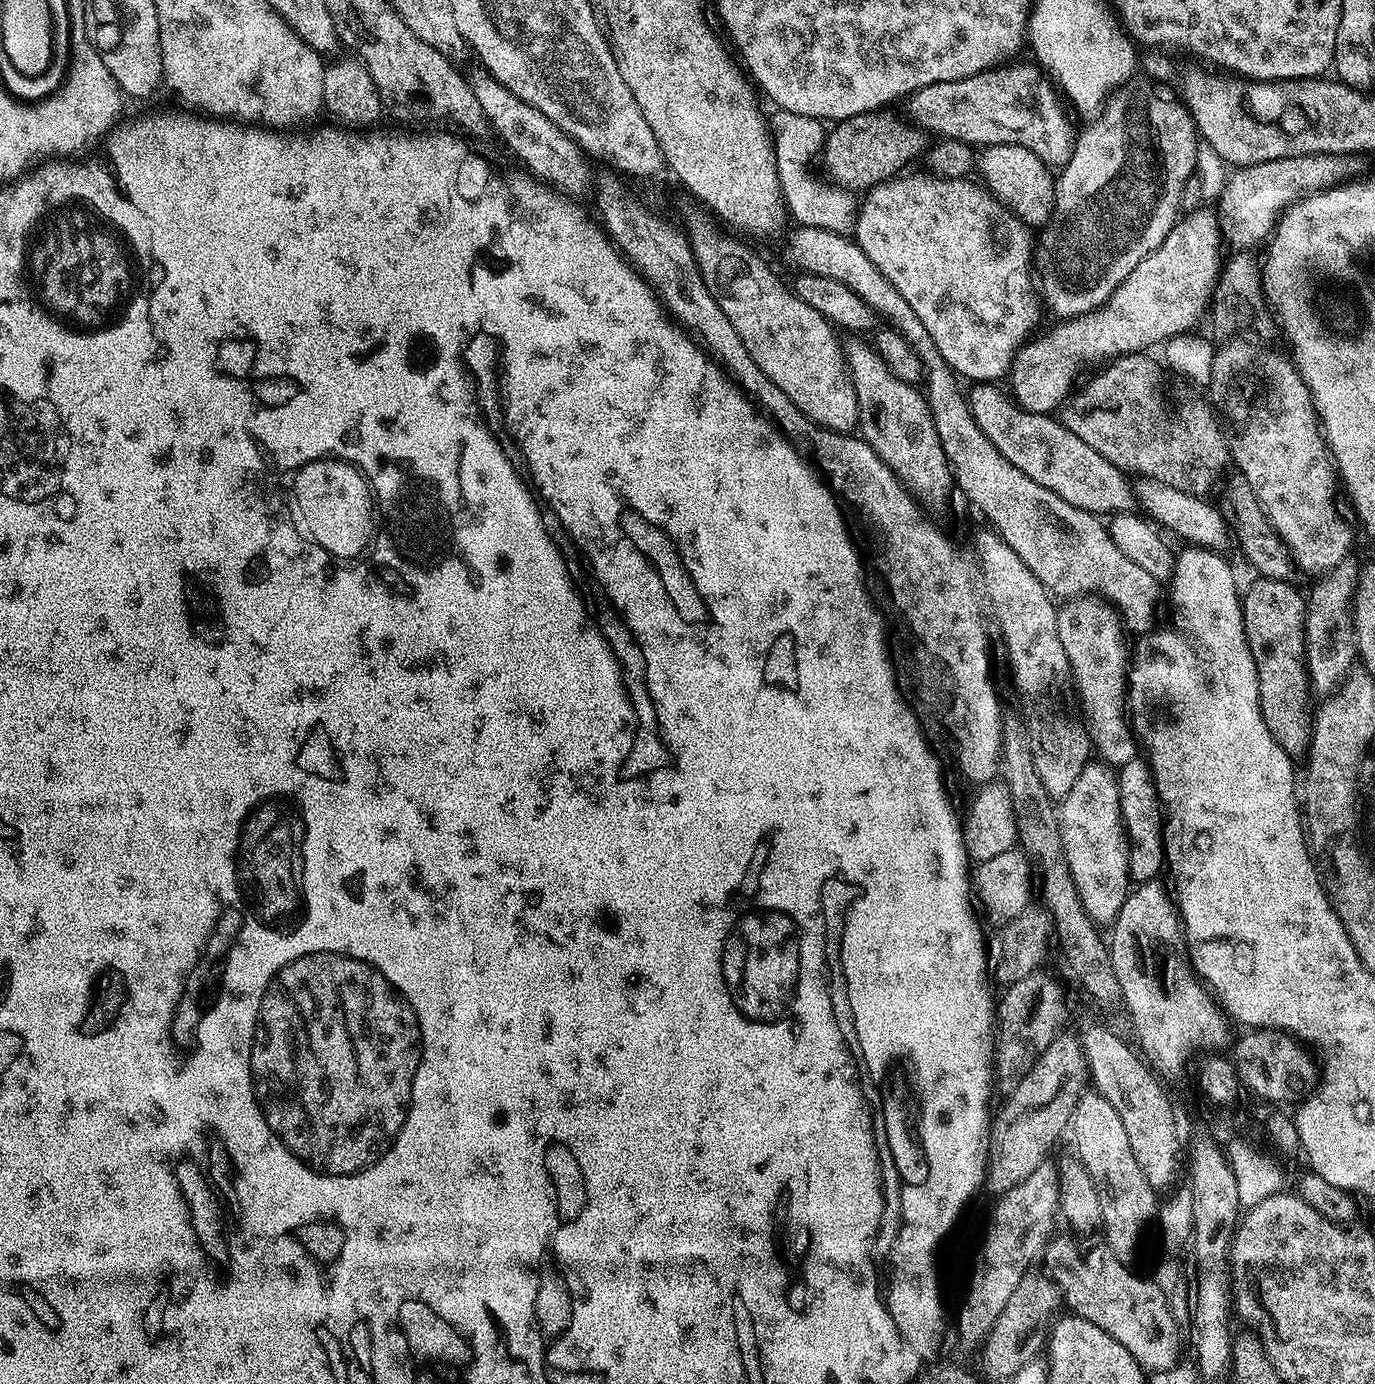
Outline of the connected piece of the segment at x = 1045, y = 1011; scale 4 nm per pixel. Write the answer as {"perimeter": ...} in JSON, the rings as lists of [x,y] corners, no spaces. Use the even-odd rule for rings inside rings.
{"perimeter":[[[1044,970],[1031,972],[1022,982],[1009,984],[1003,989],[1004,997],[999,997],[994,1008],[994,1076],[1006,1090],[1016,1089],[1028,1071],[1040,1061],[1040,1055],[1061,1035],[1064,1023],[1068,1020],[1068,1004],[1060,984]]]}

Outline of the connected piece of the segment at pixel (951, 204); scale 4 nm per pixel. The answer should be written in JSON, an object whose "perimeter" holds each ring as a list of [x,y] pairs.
{"perimeter":[[[933,174],[908,175],[897,175],[891,180],[885,180],[883,184],[877,184],[875,188],[867,189],[865,196],[868,197],[862,200],[856,214],[854,239],[866,254],[866,258],[870,258],[870,262],[874,262],[874,266],[878,266],[880,273],[896,287],[898,294],[902,294],[902,298],[906,298],[906,302],[910,302],[914,314],[918,314],[918,318],[922,318],[926,330],[930,330],[934,343],[938,345],[938,351],[942,354],[942,358],[946,358],[946,362],[955,370],[957,376],[968,382],[999,381],[1001,378],[1007,377],[1016,352],[1033,335],[1032,327],[1039,322],[1040,312],[1042,313],[1038,288],[1034,283],[1033,233],[1027,224],[1023,224],[1011,210],[1005,208],[987,188],[979,183],[971,184],[971,179],[943,180],[940,176]]]}

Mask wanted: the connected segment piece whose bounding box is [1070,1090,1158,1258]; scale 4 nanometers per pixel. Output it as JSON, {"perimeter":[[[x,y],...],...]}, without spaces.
{"perimeter":[[[1085,1090],[1080,1093],[1074,1106],[1070,1137],[1076,1143],[1075,1155],[1080,1157],[1086,1166],[1090,1178],[1094,1178],[1094,1186],[1100,1192],[1102,1202],[1103,1232],[1108,1234],[1107,1247],[1121,1258],[1136,1248],[1140,1235],[1148,1223],[1158,1216],[1157,1189],[1142,1174],[1142,1166],[1138,1166],[1138,1158],[1134,1158],[1134,1150],[1130,1150],[1130,1137],[1126,1134],[1126,1126],[1122,1126],[1122,1118],[1118,1118],[1118,1110],[1106,1102],[1102,1093]]]}

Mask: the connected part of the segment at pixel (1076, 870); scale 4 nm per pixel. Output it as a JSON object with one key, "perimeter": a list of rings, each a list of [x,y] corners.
{"perimeter":[[[1090,762],[1082,770],[1074,790],[1070,792],[1058,808],[1062,845],[1065,847],[1066,861],[1073,874],[1074,885],[1082,900],[1086,914],[1097,926],[1111,925],[1123,908],[1130,893],[1128,874],[1128,838],[1124,835],[1124,823],[1120,821],[1118,810],[1118,782],[1116,772],[1103,762]]]}

